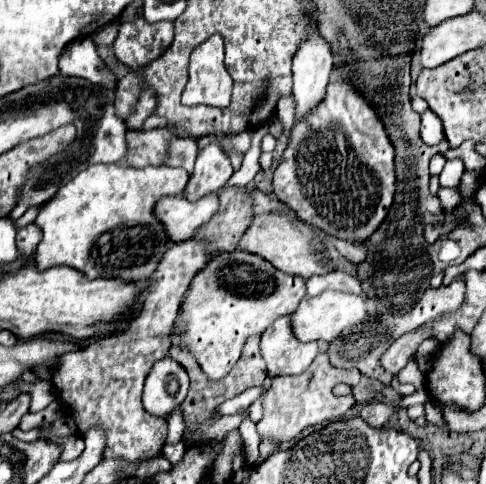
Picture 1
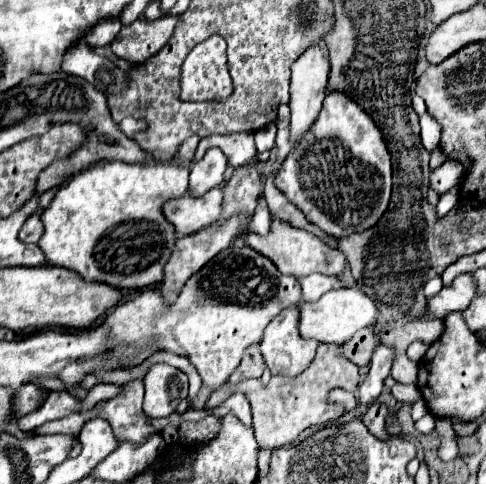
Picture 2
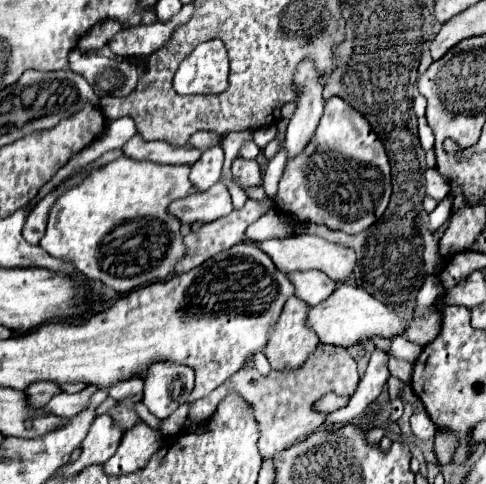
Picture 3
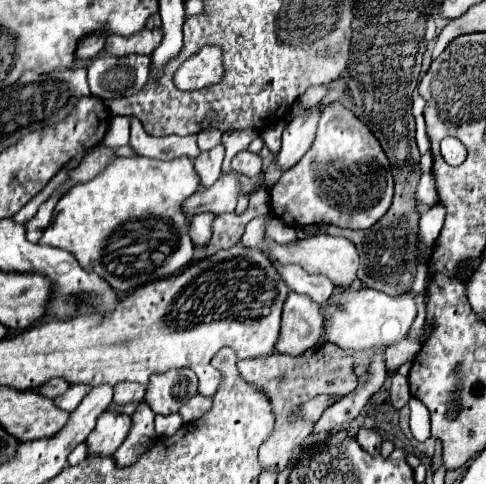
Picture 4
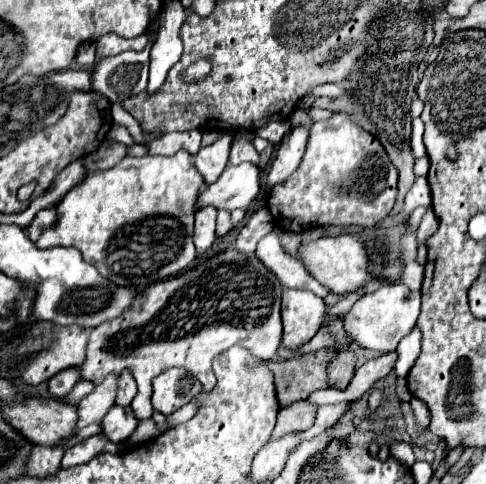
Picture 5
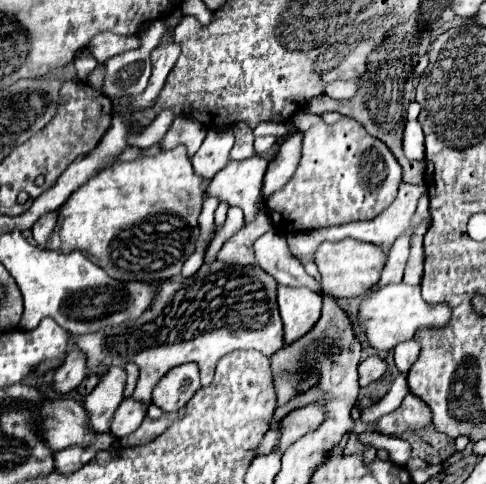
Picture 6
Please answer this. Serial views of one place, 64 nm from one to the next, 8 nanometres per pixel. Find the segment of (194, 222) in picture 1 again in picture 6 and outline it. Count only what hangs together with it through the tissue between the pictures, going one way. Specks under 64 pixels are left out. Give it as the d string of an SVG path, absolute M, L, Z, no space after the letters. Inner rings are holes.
M260 156L242 162L230 162L212 178L206 188L206 196L216 196L228 206L240 206L246 222L252 222L258 214L258 198L266 166L268 162Z

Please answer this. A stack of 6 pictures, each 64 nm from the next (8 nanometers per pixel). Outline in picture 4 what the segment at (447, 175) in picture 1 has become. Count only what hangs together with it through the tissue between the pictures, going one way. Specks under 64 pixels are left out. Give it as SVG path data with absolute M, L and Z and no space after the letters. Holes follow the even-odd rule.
M430 172L422 174L420 184L418 184L418 192L416 192L416 200L420 204L430 204L430 206L436 204L436 184L432 184L432 174Z

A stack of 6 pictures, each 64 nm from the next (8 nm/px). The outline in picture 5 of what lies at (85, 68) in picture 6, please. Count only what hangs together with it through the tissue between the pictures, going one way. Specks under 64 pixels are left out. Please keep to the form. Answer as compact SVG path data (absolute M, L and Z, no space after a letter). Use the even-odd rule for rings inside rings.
M96 42L82 44L82 46L78 48L76 62L78 62L82 68L92 68L94 62L96 62Z

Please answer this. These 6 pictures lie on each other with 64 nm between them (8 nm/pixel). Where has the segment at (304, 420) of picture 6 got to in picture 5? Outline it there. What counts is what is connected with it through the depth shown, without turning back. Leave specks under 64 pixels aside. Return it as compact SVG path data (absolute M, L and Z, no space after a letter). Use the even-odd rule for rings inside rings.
M342 402L342 404L336 404L336 406L320 406L314 426L310 430L300 432L300 436L312 436L314 438L320 432L324 432L326 428L332 428L348 410L352 410L352 406L354 406L354 402Z

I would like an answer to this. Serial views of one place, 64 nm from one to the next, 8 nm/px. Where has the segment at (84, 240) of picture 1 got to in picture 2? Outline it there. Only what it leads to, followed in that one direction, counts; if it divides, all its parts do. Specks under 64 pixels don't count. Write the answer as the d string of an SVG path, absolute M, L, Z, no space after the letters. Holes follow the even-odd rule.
M104 162L90 166L56 192L56 198L42 210L44 236L38 246L48 266L64 266L78 272L84 280L106 282L124 292L142 290L162 280L164 264L176 248L174 226L164 218L162 204L188 192L188 168L176 164L126 164Z

